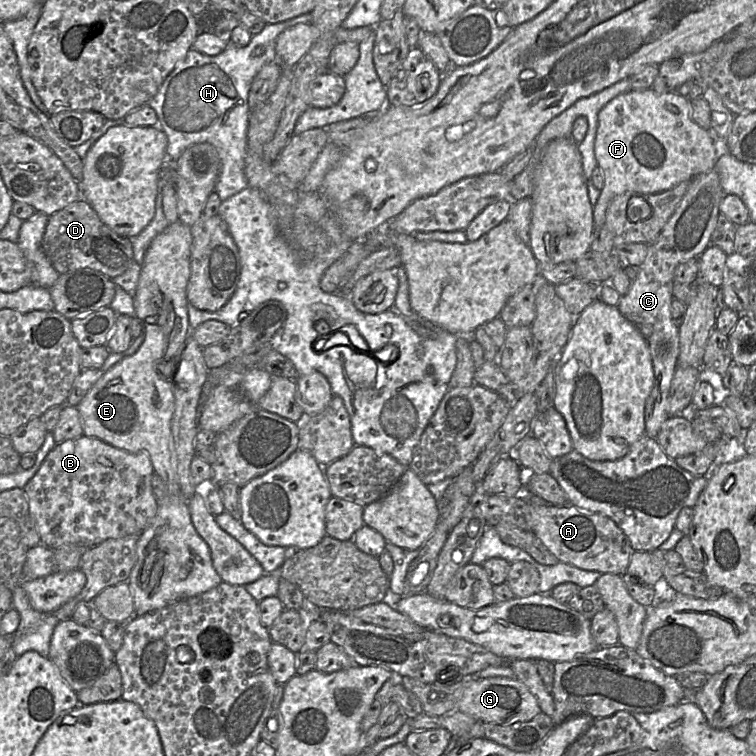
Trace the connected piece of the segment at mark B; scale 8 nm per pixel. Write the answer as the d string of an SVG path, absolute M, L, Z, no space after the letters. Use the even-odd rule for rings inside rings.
M85 435L58 443L23 488L41 544L52 550L64 544L83 544L90 548L106 539L140 536L151 524L158 510L158 502L151 486L153 474L151 459L145 452L127 452Z

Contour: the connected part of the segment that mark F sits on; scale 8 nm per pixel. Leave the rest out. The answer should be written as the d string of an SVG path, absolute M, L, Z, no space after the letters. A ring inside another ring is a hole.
M651 87L619 94L599 111L594 152L604 176L604 186L593 207L594 228L606 223L608 206L616 196L626 191L650 194L668 190L714 169L718 160L715 141L709 131L691 118L689 99L676 91L658 93Z

